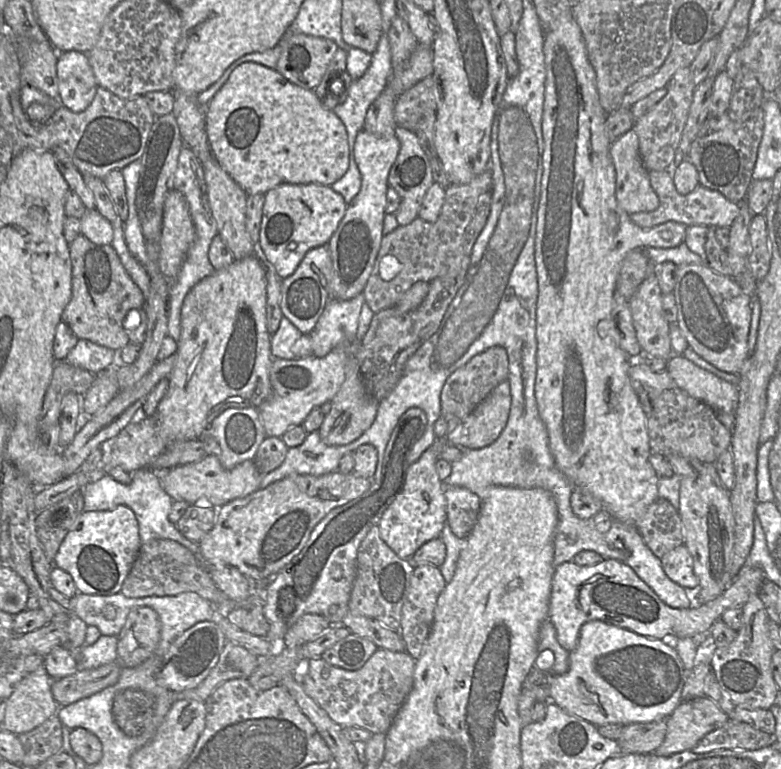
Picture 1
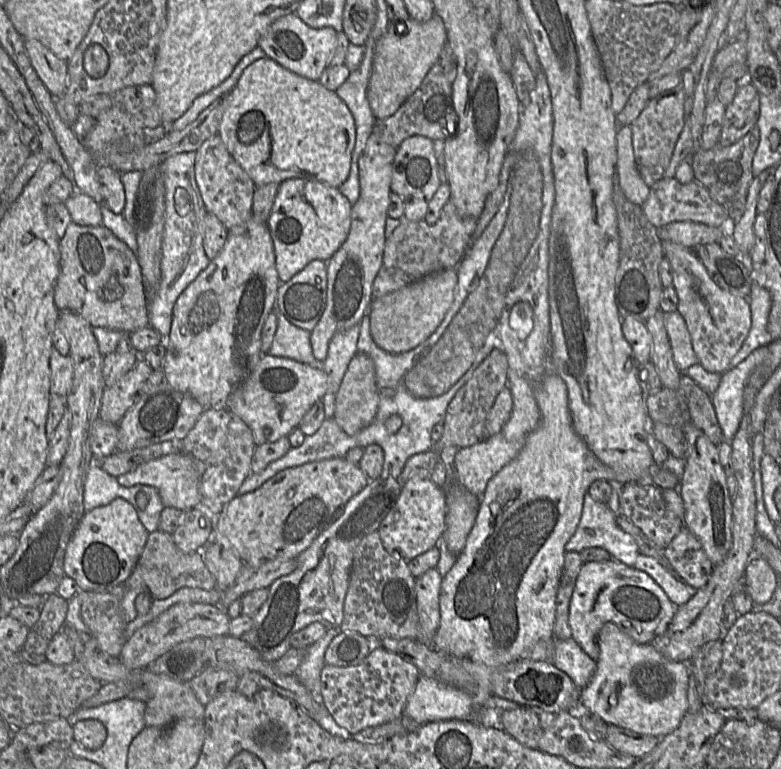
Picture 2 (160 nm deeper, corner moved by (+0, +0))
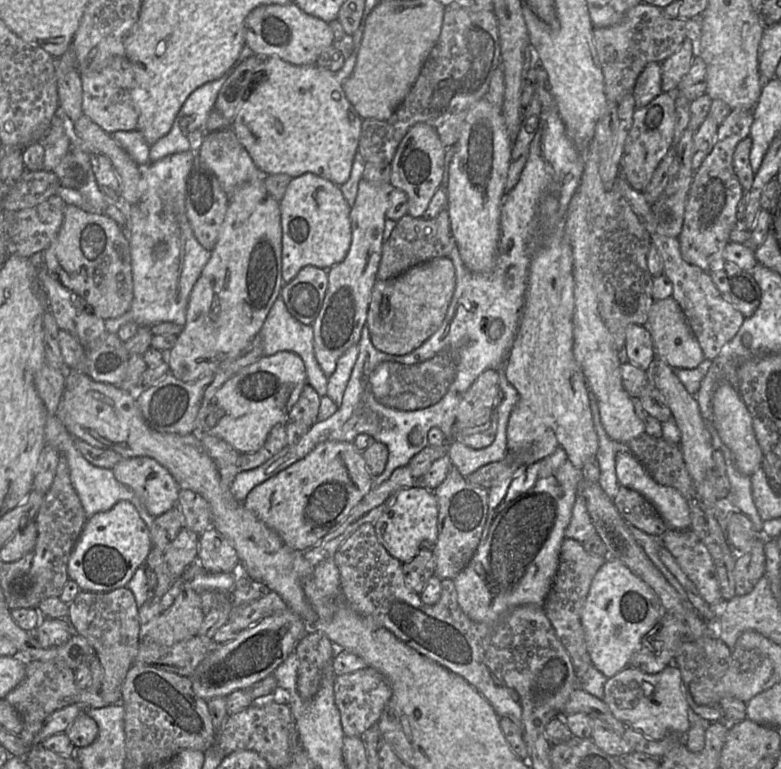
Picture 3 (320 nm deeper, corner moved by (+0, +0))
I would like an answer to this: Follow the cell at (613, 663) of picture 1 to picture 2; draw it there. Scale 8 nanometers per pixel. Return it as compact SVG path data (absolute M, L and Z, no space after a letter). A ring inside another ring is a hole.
M605 623L598 632L599 657L588 684L580 689L580 708L605 723L633 732L661 738L674 731L687 712L688 664L672 662L650 643L639 644L614 623Z

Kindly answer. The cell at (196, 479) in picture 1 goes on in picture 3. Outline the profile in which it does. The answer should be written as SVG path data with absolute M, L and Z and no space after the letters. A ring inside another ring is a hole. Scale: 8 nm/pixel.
M150 457L124 458L112 469L118 482L128 487L154 517L178 504L181 488L171 473Z

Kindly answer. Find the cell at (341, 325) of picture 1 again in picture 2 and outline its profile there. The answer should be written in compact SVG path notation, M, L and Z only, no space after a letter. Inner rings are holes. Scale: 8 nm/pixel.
M354 325L348 330L337 332L333 335L328 345L328 353L320 367L328 378L328 389L335 393L347 370L349 362L357 351L357 341L360 326Z

